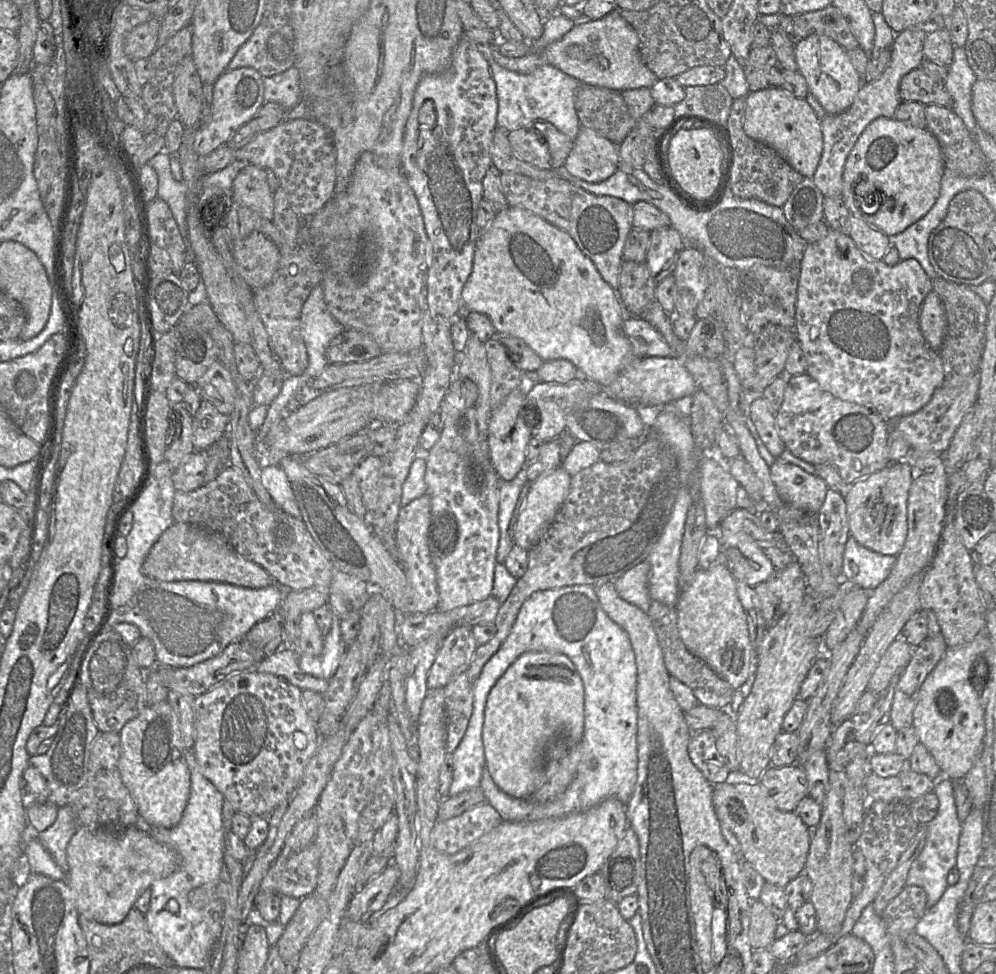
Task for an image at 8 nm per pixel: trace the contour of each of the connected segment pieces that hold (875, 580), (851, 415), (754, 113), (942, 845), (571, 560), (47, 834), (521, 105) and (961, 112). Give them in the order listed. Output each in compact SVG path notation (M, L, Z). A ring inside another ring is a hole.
M849 536L844 547L842 576L870 593L889 576L895 561L895 556L872 551Z
M807 373L787 376L784 398L775 413L775 426L785 448L795 457L814 466L824 463L834 466L847 484L866 478L892 463L887 446L888 422L864 406L833 396Z
M781 87L749 92L743 130L750 138L772 147L803 177L813 177L823 151L823 136L821 122L805 99L789 95Z
M941 776L936 780L934 793L939 801L938 812L926 824L927 835L924 848L913 861L906 880L907 885L920 886L925 890L928 908L940 900L948 887L947 876L949 871L956 866L959 838L962 830L955 804L953 781L945 776Z
M647 429L647 432L643 439L639 440L640 444L636 449L635 453L622 462L608 464L601 460L593 464L592 466L581 470L577 474L571 477L570 481L570 489L568 495L563 502L562 506L558 510L555 518L551 522L551 524L546 529L544 535L539 540L539 542L532 547L532 549L528 552L528 566L527 570L524 575L518 579L516 585L512 589L509 597L506 599L504 603L502 603L499 607L495 618L495 625L496 625L496 633L495 635L485 644L478 645L475 655L469 664L466 674L469 681L473 684L476 683L478 680L483 667L490 659L490 657L499 649L501 644L506 640L508 635L511 632L513 624L517 618L519 610L522 604L531 596L531 594L537 591L549 590L549 589L557 589L567 586L575 586L575 585L600 585L607 582L614 582L617 578L622 576L625 572L629 569L635 567L636 565L644 562L655 548L656 544L658 543L659 539L661 538L663 531L665 529L666 524L669 521L670 515L672 513L674 503L676 500L676 496L678 490L682 486L681 479L680 479L680 472L678 467L678 461L676 454L672 448L670 448L657 434L654 429Z
M71 806L58 809L54 823L46 830L39 832L37 839L50 853L65 875L69 872L67 846L72 836L80 828L77 814Z
M479 45L483 55L487 60L492 78L496 85L496 96L498 102L497 126L506 131L512 131L533 123L535 120L544 120L553 124L560 132L575 139L581 124L575 111L575 92L580 85L580 81L564 73L560 69L544 64L529 74L519 74L507 70L500 66L492 56L492 50L489 45Z
M954 46L953 62L948 68L946 89L953 99L952 110L973 134L977 123L972 112L972 88L977 78L968 63L964 47Z

